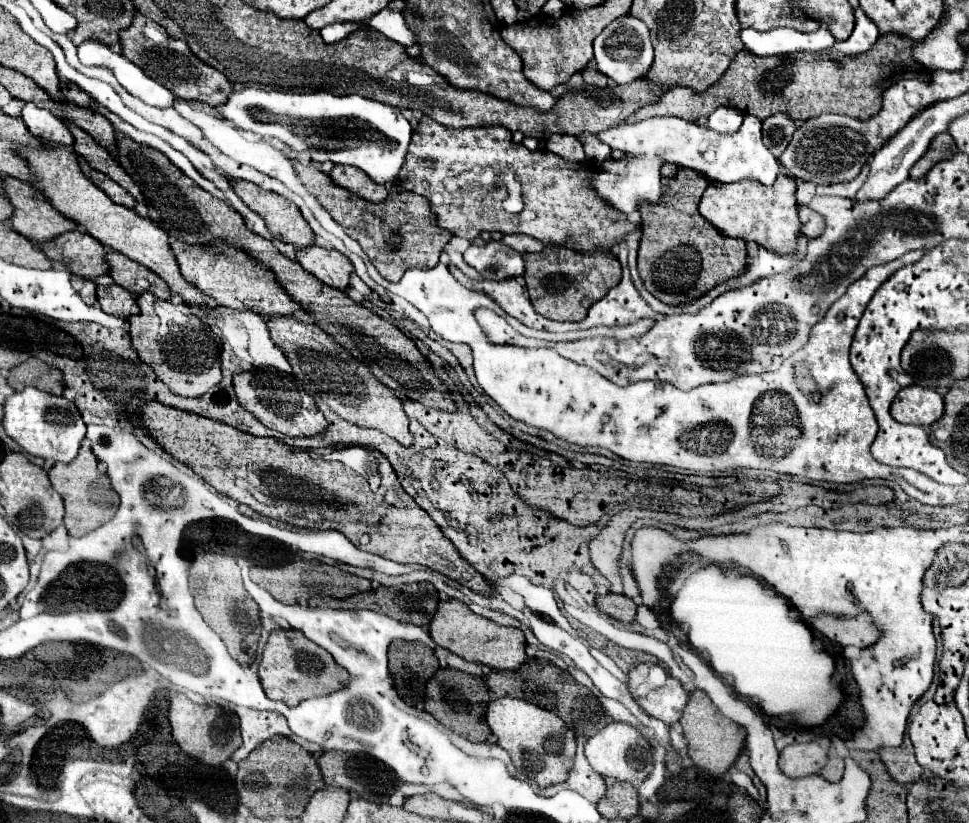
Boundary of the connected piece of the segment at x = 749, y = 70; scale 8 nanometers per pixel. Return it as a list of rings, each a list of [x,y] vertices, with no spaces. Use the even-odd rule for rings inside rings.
[[[884,34],[872,50],[860,56],[840,56],[826,52],[796,52],[792,56],[758,58],[746,50],[738,52],[722,78],[704,92],[694,92],[686,86],[670,88],[658,102],[640,108],[626,122],[638,122],[654,116],[678,116],[698,122],[720,106],[736,108],[744,114],[754,114],[760,120],[786,112],[794,122],[804,122],[820,114],[844,114],[858,120],[876,116],[882,108],[882,90],[904,78],[930,78],[930,70],[912,60],[910,48],[914,42],[898,34]]]

